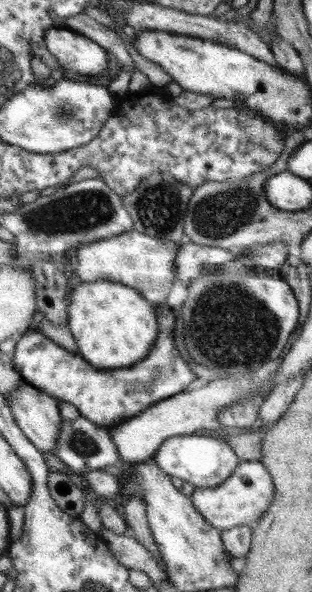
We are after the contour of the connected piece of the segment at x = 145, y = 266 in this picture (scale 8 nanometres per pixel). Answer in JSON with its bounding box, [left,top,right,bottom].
[68,229,182,305]

